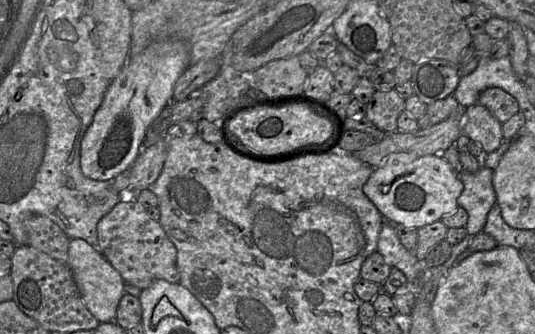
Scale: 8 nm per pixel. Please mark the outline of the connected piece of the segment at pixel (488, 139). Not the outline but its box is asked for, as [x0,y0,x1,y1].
[460,103,503,153]

